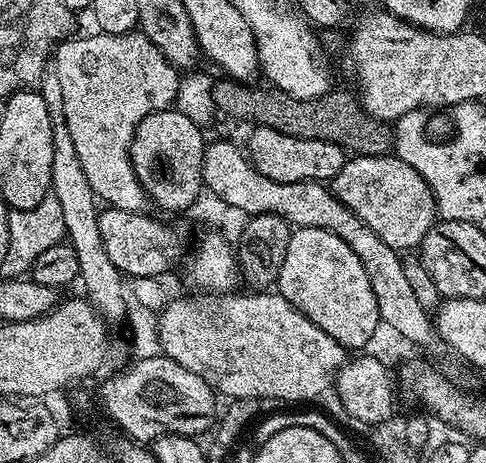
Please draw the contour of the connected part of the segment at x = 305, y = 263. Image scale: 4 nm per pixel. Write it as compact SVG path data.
M313 226L293 229L286 260L282 260L278 292L349 351L363 351L376 329L381 329L378 300L374 300L374 288L370 286L370 276L366 276L362 260L358 260L346 240L329 230Z

